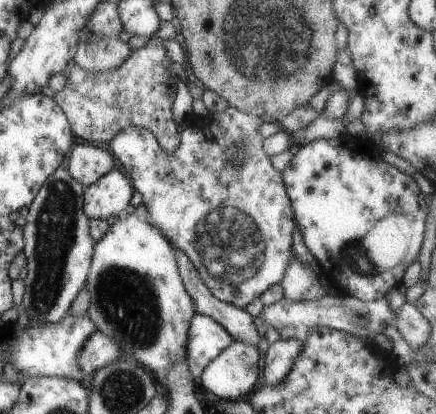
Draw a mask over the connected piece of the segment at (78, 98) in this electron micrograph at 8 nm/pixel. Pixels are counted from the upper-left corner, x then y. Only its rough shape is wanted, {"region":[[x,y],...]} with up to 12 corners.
{"region":[[158,36],[112,70],[66,69],[53,100],[71,132],[106,143],[146,128],[165,152],[172,62]]}

